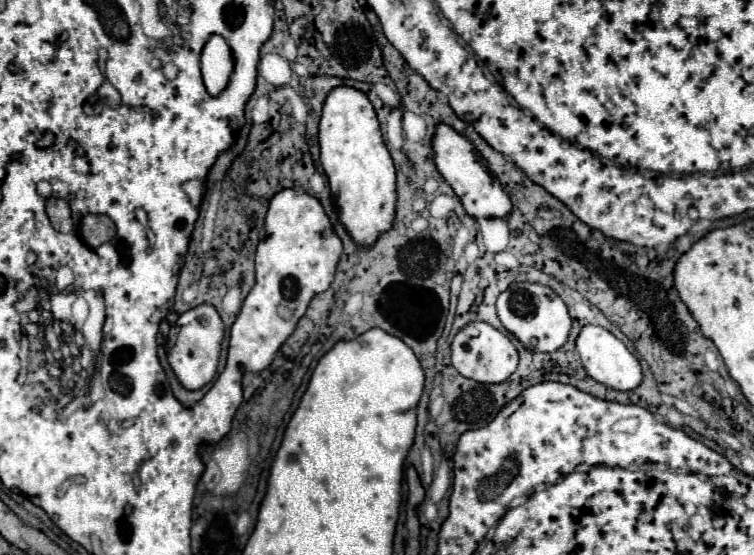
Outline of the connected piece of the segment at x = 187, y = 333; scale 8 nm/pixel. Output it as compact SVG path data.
M202 304L196 306L188 312L184 312L178 318L178 338L172 352L168 354L168 362L176 374L176 378L180 380L180 384L186 390L198 390L204 384L208 384L218 368L218 358L220 358L220 346L222 346L222 338L224 338L224 324L216 312L214 306Z

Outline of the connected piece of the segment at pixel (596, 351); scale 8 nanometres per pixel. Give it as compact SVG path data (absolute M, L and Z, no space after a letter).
M584 326L578 340L576 340L576 350L578 350L578 356L584 364L584 370L590 378L594 378L596 382L608 386L608 388L614 388L614 390L622 390L622 392L628 392L628 390L634 390L636 386L642 384L642 368L640 368L640 362L636 360L636 356L614 336L610 334L608 330L600 328L600 326Z

